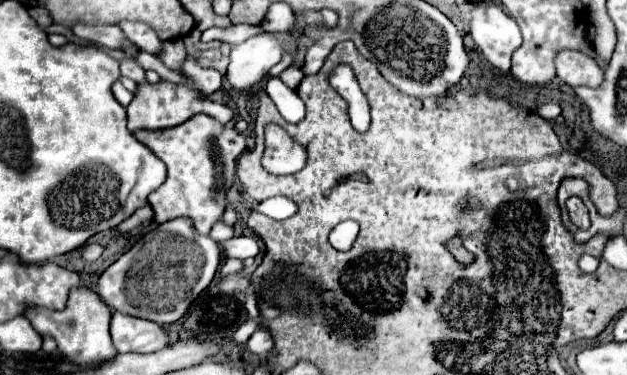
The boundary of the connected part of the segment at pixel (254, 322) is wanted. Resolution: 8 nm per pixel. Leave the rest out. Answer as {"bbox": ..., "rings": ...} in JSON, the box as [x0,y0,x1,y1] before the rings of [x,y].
{"bbox":[234,317,260,343],"rings":[[[256,317],[256,319],[250,319],[250,321],[244,321],[240,327],[238,327],[238,331],[234,333],[234,341],[236,343],[246,343],[248,339],[250,339],[250,335],[260,327],[260,317]]]}

